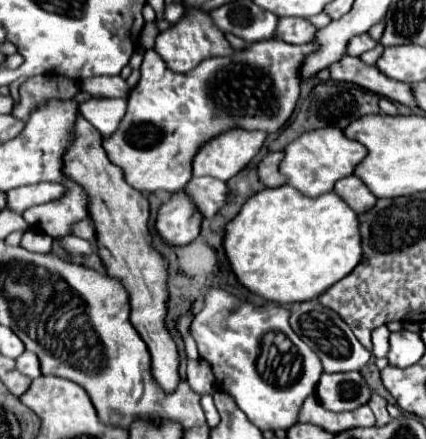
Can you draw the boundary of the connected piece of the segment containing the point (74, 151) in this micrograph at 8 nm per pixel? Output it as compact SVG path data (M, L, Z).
M82 116L74 122L74 138L62 156L62 170L68 178L80 184L88 196L88 214L96 230L98 256L110 278L122 282L130 296L130 322L146 342L152 356L152 374L156 382L166 390L174 390L180 382L178 376L178 352L176 344L166 330L166 262L150 246L150 206L148 200L134 190L118 166L114 166L102 148L102 134Z

